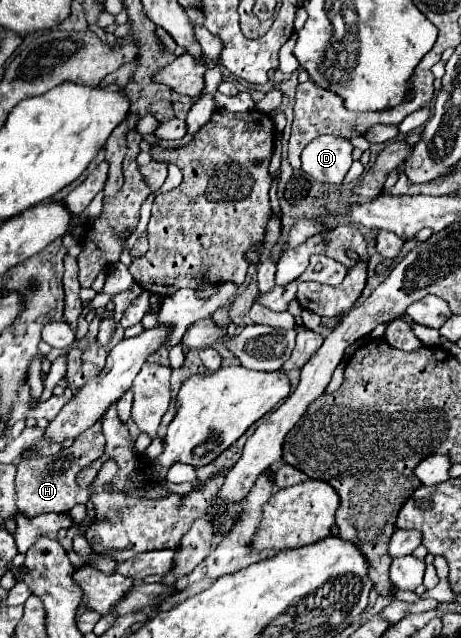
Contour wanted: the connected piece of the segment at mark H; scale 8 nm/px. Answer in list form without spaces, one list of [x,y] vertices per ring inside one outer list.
[[[100,421],[92,425],[92,429],[84,431],[76,441],[58,451],[52,457],[32,457],[32,459],[22,459],[18,463],[18,473],[16,473],[16,489],[18,489],[18,509],[26,515],[42,515],[42,513],[68,513],[74,505],[78,503],[88,503],[92,491],[84,491],[76,483],[76,475],[100,459],[104,455],[104,435],[102,435],[102,425]]]

